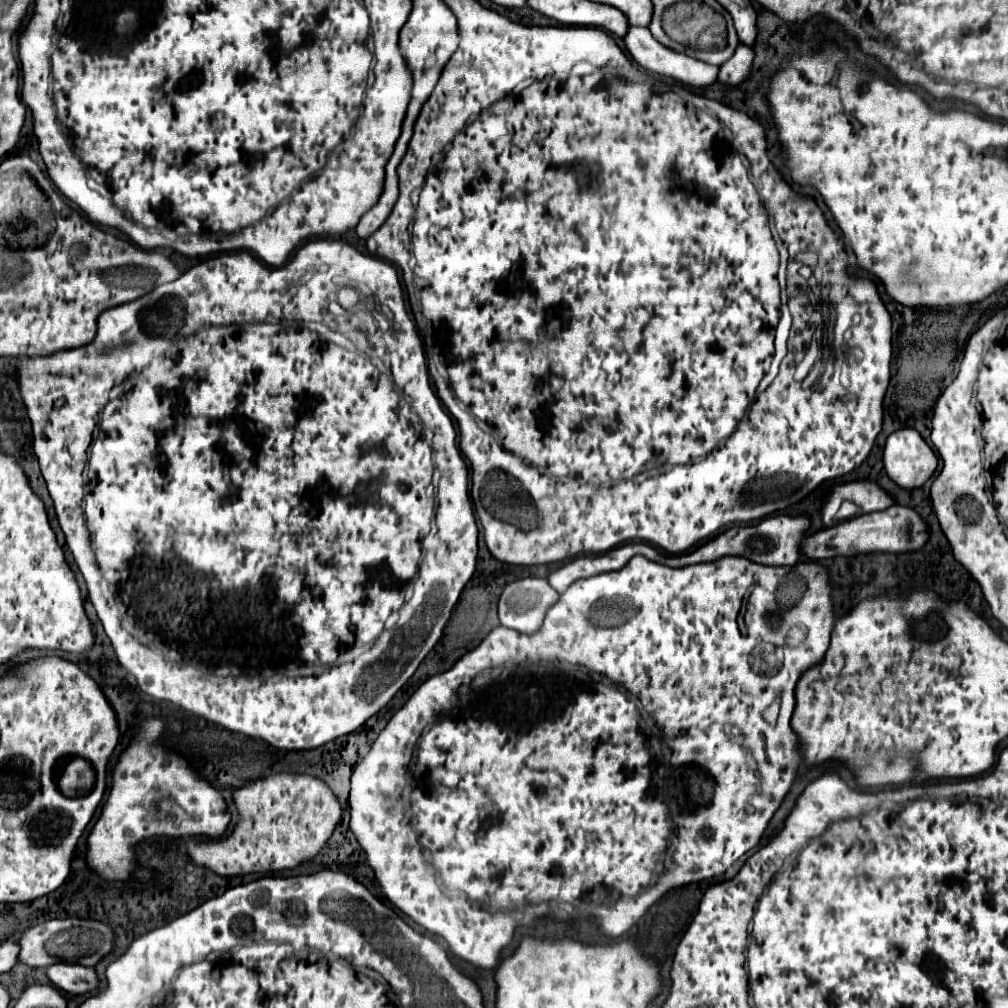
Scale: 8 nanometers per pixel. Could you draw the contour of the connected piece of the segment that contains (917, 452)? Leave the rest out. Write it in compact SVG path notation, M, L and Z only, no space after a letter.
M903 427L887 437L883 465L899 487L913 489L921 487L935 473L937 457L915 429Z

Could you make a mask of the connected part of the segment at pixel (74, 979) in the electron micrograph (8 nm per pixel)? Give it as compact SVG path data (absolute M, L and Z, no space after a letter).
M55 963L47 967L49 981L65 993L81 995L87 991L97 989L97 975L95 969L83 965L69 965L69 963Z

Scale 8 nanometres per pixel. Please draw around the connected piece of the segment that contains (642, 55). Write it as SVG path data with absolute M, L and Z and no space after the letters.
M629 27L623 41L625 41L629 55L647 71L653 71L653 73L659 73L659 75L665 75L665 77L673 77L681 83L691 85L691 87L705 87L705 85L711 85L717 79L719 67L713 67L709 63L701 63L699 59L689 59L687 55L681 55L677 51L669 51L669 47L665 47L665 45L657 43L657 39L653 39L653 35L647 27Z

